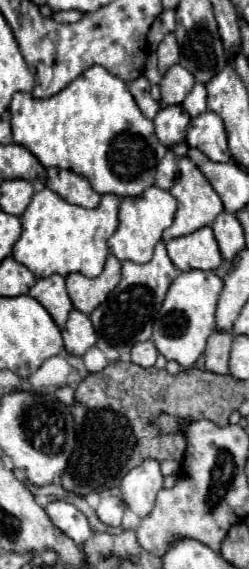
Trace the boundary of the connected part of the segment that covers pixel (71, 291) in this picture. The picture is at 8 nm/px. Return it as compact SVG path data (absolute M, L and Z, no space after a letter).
M108 255L104 271L94 279L82 273L70 273L66 277L66 289L74 307L90 315L100 303L106 301L108 293L120 283L120 269L122 263L114 255Z

